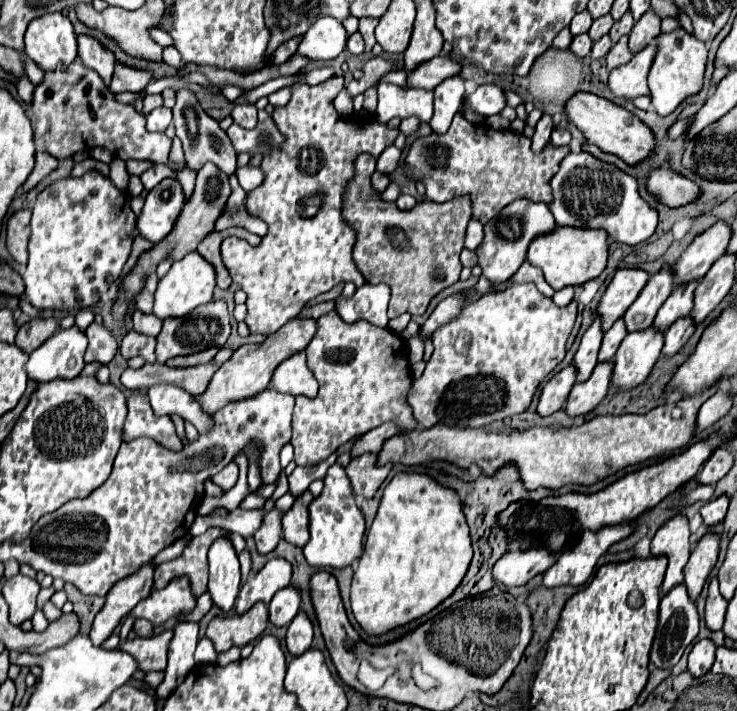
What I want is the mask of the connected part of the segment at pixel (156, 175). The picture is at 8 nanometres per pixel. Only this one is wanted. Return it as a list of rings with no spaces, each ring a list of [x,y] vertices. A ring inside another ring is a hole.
[[[161,166],[161,170],[149,168],[149,170],[145,170],[145,172],[141,174],[141,182],[143,182],[145,190],[151,190],[151,188],[153,188],[155,184],[159,184],[163,178],[176,178],[175,172],[169,170],[167,166]]]

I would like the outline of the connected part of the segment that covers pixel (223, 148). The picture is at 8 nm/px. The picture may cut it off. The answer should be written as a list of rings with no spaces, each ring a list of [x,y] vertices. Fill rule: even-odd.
[[[183,88],[183,90],[177,92],[177,104],[173,106],[173,124],[175,124],[175,128],[177,128],[177,136],[179,136],[181,142],[183,142],[187,166],[191,166],[193,170],[199,170],[205,162],[213,162],[215,166],[219,166],[219,168],[221,168],[223,172],[227,172],[227,174],[233,174],[233,172],[235,172],[235,168],[237,168],[237,166],[235,166],[235,164],[237,164],[237,152],[235,152],[233,144],[231,144],[229,136],[221,130],[221,126],[219,126],[219,122],[217,122],[215,118],[211,118],[209,114],[205,114],[205,112],[201,110],[201,104],[199,104],[197,96],[195,96],[191,90],[187,90],[187,88]],[[187,106],[193,106],[195,112],[197,112],[197,126],[199,126],[197,136],[191,136],[189,130],[187,130],[185,116],[183,116],[183,110],[185,110]]]

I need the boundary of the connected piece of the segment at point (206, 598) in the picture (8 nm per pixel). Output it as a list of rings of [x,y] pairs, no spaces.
[[[203,592],[199,598],[197,598],[197,608],[185,618],[185,620],[193,620],[193,622],[199,622],[205,614],[207,614],[207,610],[211,608],[211,596],[209,596],[209,592]]]

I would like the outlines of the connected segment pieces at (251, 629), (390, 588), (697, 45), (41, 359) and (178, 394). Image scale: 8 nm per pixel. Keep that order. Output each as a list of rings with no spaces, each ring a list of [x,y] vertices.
[[[263,602],[253,604],[245,614],[221,614],[215,616],[207,626],[207,638],[213,640],[215,650],[223,652],[229,650],[233,644],[245,646],[247,642],[255,640],[269,624],[269,612]]]
[[[399,472],[385,486],[377,516],[367,532],[367,542],[357,566],[357,574],[353,574],[351,610],[355,614],[355,620],[369,634],[383,634],[395,626],[427,614],[453,594],[469,568],[471,556],[471,536],[459,494],[453,488],[441,486],[429,474]]]
[[[677,28],[673,32],[661,32],[655,38],[657,54],[649,70],[649,92],[651,92],[651,106],[661,116],[667,116],[673,112],[685,98],[699,92],[703,84],[703,72],[707,62],[707,48],[701,40],[697,40],[693,34],[685,32],[683,28]]]
[[[71,326],[57,330],[39,348],[29,354],[27,372],[29,378],[49,382],[55,378],[75,378],[83,368],[83,354],[87,348],[87,336]]]
[[[161,384],[161,386],[153,386],[147,392],[151,408],[155,415],[173,415],[177,414],[185,420],[189,420],[199,434],[205,434],[211,430],[213,420],[209,416],[205,416],[205,412],[201,412],[199,404],[195,404],[193,396],[177,386],[171,384]]]

